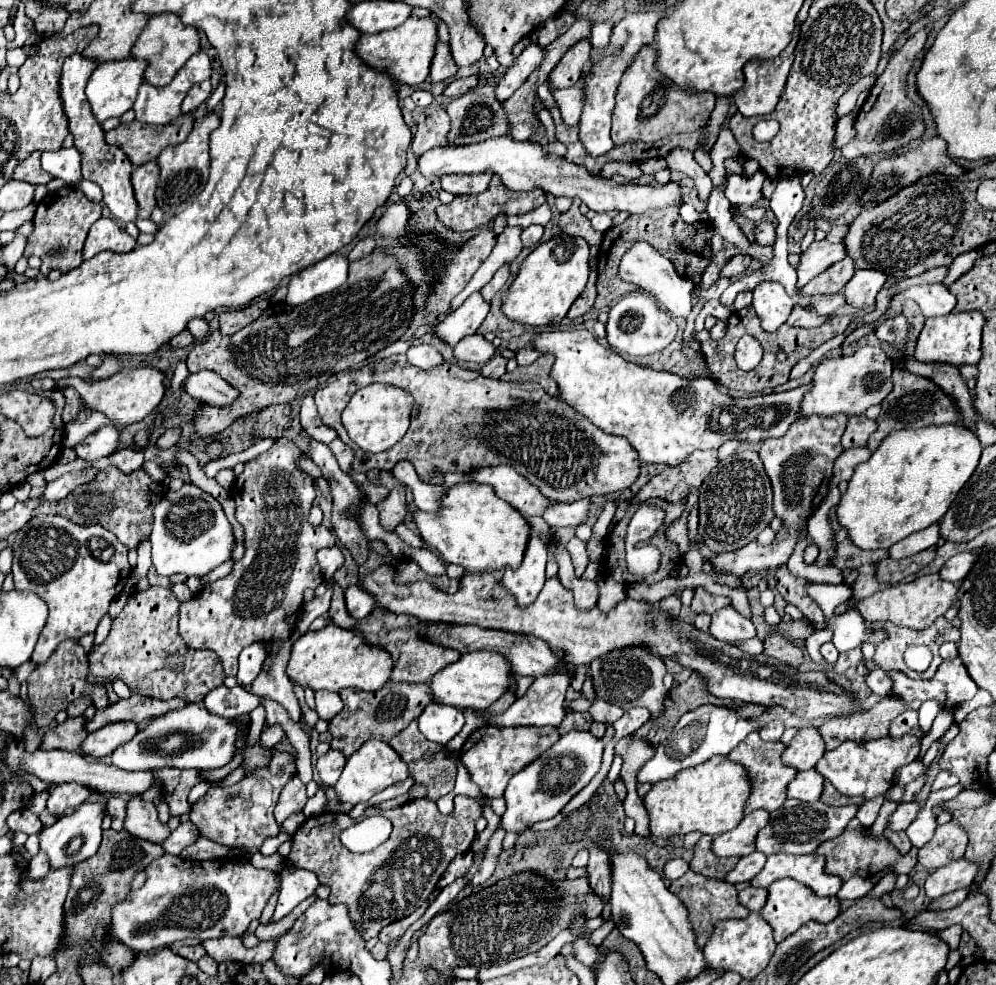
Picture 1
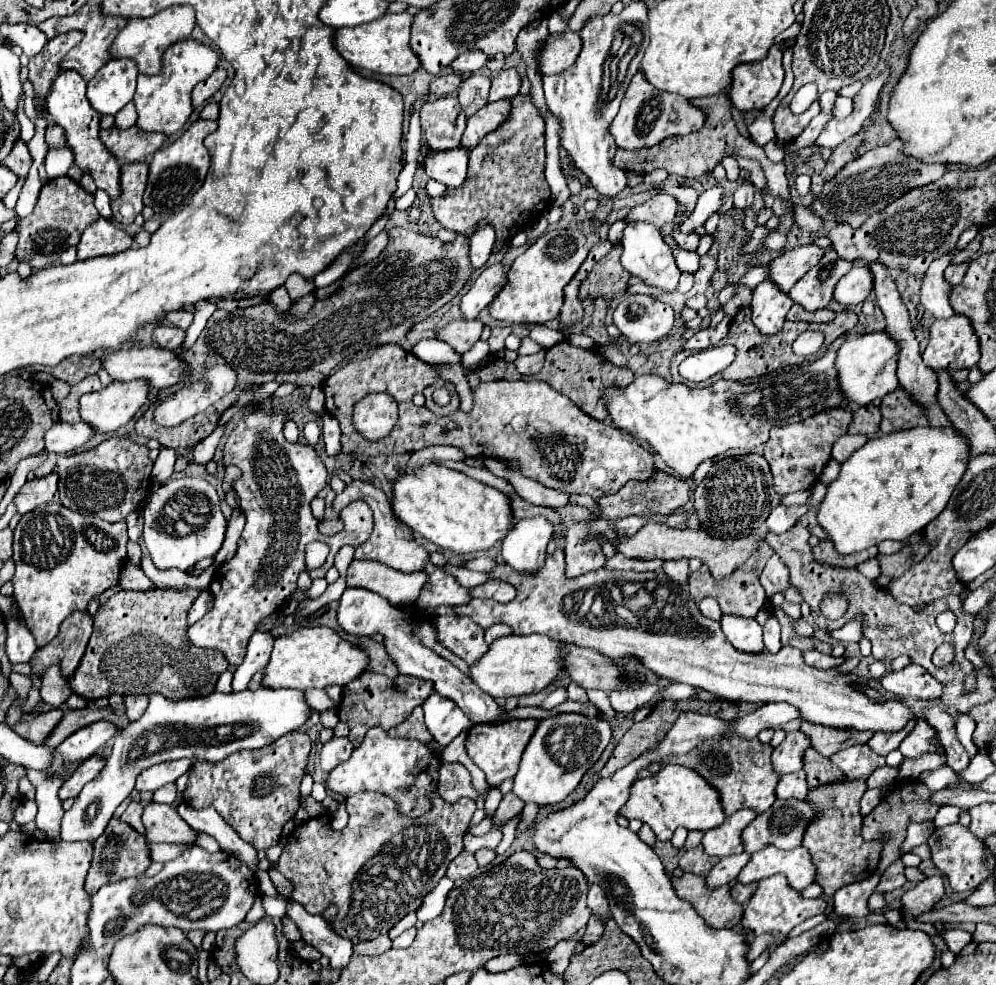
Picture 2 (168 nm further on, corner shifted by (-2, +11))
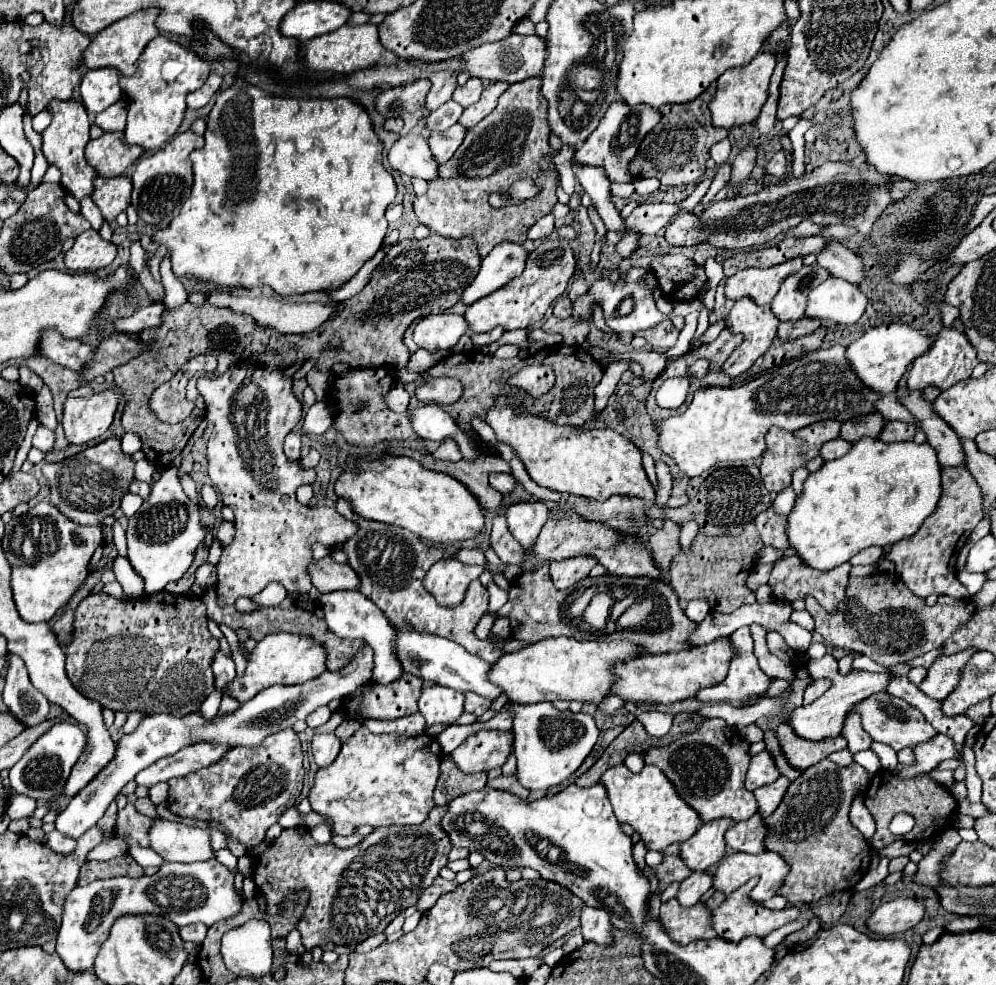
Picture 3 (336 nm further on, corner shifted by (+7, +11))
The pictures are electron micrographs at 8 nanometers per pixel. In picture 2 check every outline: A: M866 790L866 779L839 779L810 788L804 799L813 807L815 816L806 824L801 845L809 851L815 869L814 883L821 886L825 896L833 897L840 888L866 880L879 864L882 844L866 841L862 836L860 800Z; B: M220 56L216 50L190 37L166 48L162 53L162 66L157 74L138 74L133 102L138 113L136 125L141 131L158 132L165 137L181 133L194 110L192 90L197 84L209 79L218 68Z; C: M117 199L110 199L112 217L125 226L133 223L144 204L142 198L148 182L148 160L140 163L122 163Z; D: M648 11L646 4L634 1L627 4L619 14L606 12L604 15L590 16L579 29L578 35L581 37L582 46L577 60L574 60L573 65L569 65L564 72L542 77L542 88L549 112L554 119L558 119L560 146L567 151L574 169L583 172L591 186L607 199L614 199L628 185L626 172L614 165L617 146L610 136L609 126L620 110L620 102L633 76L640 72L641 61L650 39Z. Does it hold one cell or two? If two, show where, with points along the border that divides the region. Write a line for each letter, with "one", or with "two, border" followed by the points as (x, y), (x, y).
A: one
B: one
C: one
D: one

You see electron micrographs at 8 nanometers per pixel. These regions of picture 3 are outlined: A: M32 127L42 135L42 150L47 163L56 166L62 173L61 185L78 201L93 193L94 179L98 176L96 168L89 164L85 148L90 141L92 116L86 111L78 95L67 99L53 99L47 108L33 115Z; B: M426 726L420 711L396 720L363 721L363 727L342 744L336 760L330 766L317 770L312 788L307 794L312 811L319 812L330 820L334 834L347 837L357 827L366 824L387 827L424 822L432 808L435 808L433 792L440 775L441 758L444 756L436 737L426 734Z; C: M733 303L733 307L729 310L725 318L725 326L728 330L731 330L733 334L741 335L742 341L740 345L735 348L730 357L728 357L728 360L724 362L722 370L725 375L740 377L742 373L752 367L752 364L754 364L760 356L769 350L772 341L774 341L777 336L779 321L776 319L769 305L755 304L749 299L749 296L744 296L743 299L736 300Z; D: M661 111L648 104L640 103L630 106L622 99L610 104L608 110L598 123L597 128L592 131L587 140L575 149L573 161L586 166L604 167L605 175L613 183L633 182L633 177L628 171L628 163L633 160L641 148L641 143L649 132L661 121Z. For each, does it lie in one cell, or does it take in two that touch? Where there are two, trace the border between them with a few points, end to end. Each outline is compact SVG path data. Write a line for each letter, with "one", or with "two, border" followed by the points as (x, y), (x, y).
A: two, border (45, 110), (50, 114), (50, 123), (41, 134)
B: two, border (363, 727), (366, 727), (373, 733), (395, 733), (406, 736), (425, 733)
C: one
D: one

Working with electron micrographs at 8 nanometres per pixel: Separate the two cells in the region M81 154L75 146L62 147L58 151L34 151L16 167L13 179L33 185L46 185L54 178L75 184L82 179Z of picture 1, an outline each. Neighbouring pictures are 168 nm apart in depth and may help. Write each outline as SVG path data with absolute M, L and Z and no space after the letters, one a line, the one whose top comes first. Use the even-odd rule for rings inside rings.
M61 146L58 151L42 152L40 158L42 169L68 184L75 184L82 179L80 161L81 154L75 150L75 146Z
M34 151L27 159L24 159L19 166L16 167L13 179L24 181L33 185L46 185L54 179L53 175L42 169L40 158L41 151Z

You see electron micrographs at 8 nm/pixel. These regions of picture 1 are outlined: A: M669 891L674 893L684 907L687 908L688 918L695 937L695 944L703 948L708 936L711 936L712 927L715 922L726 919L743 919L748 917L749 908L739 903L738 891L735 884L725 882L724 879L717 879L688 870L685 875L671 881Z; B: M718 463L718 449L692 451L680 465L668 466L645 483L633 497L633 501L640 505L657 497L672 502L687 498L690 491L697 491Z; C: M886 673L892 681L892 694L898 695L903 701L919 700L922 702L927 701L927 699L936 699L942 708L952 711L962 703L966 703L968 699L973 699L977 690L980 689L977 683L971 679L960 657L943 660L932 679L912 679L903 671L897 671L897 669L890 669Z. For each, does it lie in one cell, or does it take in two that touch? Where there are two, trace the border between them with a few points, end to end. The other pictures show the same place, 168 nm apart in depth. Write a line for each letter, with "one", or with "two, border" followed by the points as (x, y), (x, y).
A: one
B: one
C: one

